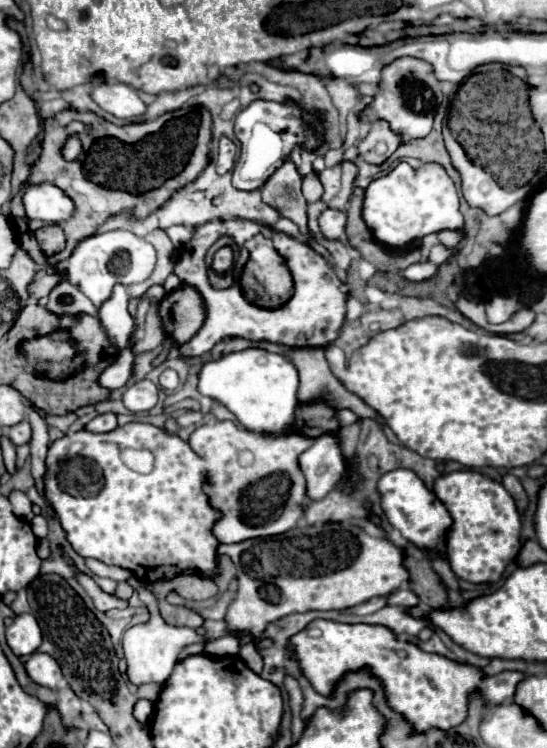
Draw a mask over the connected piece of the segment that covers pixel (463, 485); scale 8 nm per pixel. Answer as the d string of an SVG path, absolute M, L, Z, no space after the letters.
M457 470L439 476L433 484L433 492L453 520L447 530L445 544L445 554L453 574L473 584L499 582L507 564L521 548L521 522L511 494L497 480L473 470Z

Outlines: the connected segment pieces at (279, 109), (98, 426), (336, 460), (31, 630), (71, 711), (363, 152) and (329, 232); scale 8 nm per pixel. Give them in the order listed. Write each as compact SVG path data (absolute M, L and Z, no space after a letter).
M255 100L235 118L235 136L241 142L239 162L233 168L233 186L237 190L259 190L267 178L283 164L295 144L311 144L301 110L293 104L279 104L267 100Z
M113 412L99 414L99 416L95 416L85 428L91 430L91 432L111 432L111 430L117 428L117 416L115 416Z
M333 434L319 436L315 444L299 456L299 466L307 480L307 496L321 500L345 474L345 458L339 440Z
M19 614L7 628L7 644L13 654L29 656L41 646L41 630L33 614Z
M63 688L57 692L57 710L63 722L65 730L75 730L75 720L83 714L83 704L81 700L75 696L75 692L71 688Z
M377 120L371 124L369 134L361 140L357 150L365 162L381 164L397 150L399 142L401 142L401 136L391 132L391 128L385 120Z
M325 208L319 216L319 228L327 240L339 240L345 232L345 212L343 210L333 210Z

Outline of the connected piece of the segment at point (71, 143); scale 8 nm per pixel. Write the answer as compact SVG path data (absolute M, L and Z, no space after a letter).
M69 136L65 146L63 146L63 158L67 160L77 160L81 156L81 142L77 136Z

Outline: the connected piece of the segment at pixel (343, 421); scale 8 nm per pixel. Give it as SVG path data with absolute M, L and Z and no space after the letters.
M339 408L336 410L336 417L339 420L339 426L345 428L353 422L357 422L357 414L353 410L347 410L347 408Z

